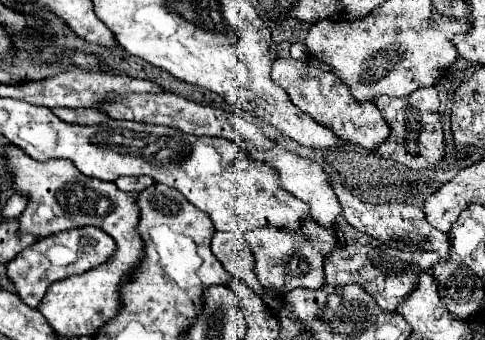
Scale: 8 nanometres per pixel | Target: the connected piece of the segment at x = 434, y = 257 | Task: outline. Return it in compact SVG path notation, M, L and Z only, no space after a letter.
M418 252L418 272L430 270L438 260L440 260L440 258L438 258L438 254L434 254L434 252Z

